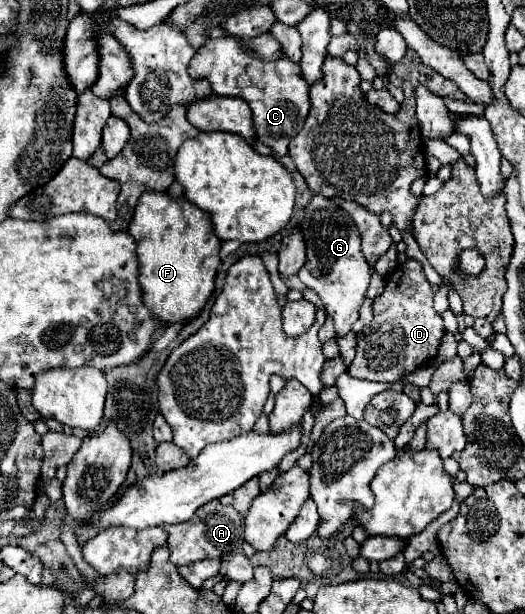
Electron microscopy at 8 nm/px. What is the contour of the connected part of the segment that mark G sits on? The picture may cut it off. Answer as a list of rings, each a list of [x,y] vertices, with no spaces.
[[[318,194],[310,200],[302,218],[302,234],[306,240],[308,258],[298,272],[298,278],[320,296],[326,312],[334,320],[336,336],[322,344],[324,356],[330,360],[340,354],[336,340],[340,336],[346,336],[352,330],[350,326],[358,320],[358,308],[366,296],[372,268],[368,266],[360,252],[360,232],[354,226],[352,218],[330,198]]]

